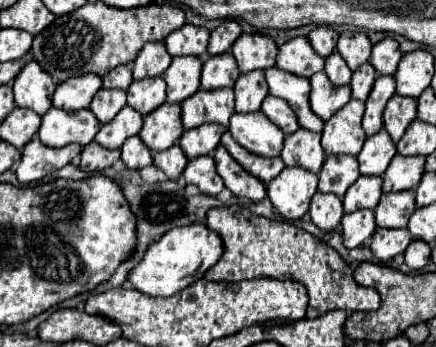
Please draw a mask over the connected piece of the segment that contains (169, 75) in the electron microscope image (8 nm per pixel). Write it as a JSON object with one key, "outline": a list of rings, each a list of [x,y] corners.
{"outline":[[[175,57],[169,69],[163,73],[167,83],[167,101],[181,103],[199,89],[201,57]]]}

